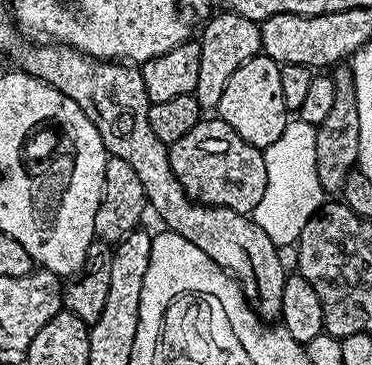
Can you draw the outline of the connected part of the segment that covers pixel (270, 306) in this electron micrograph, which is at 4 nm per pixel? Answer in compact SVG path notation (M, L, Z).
M33 45L37 46L29 46L22 52L20 69L33 78L38 78L45 85L63 92L63 96L75 100L75 104L79 104L79 108L83 108L87 120L91 120L91 124L95 124L106 151L112 157L127 160L127 164L131 164L132 171L143 182L143 192L148 209L152 213L154 210L165 221L163 223L164 229L183 236L183 240L191 240L191 244L195 244L195 248L207 252L207 256L211 256L211 260L215 260L215 264L219 264L219 268L223 268L237 281L247 304L261 319L280 319L283 284L287 277L287 269L285 270L284 264L281 263L282 251L271 242L266 232L263 232L263 229L253 222L250 215L240 214L231 208L223 208L222 206L204 206L203 203L195 202L189 198L187 192L183 192L175 172L171 172L169 147L163 144L163 140L159 140L159 136L155 136L155 132L151 132L151 124L147 120L150 100L147 96L147 88L143 88L143 76L140 69L136 65L126 64L120 60L90 58L89 55L81 54L71 46Z

